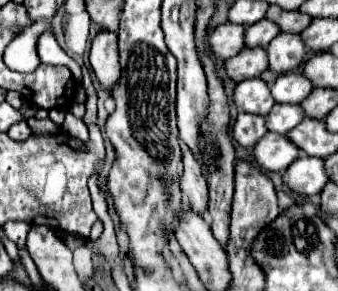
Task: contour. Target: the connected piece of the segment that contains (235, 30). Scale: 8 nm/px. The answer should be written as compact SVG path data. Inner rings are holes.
M220 24L208 34L208 46L216 58L228 60L244 48L244 26L240 24Z

